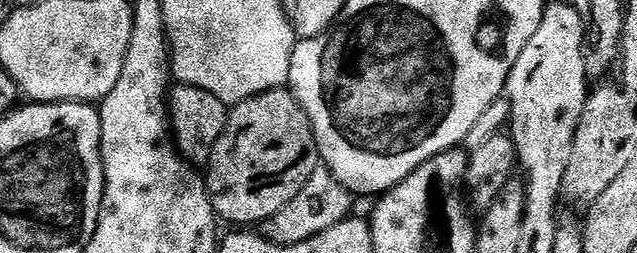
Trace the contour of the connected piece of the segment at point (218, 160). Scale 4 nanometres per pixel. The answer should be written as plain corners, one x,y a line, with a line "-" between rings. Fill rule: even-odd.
291,90
267,91
231,108
226,129
222,137
218,137
210,161
206,164
208,196
223,222
225,219
228,223
236,223
232,225
262,225
274,217
278,209
286,209
286,205
290,205
290,201
302,193
306,181
314,177
314,169
321,165
316,134
304,106
296,100

